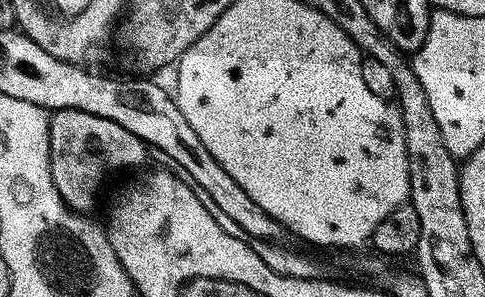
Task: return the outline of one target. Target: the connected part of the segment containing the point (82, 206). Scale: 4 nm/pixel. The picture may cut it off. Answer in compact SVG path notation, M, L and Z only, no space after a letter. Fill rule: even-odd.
M59 108L50 118L50 169L52 182L70 211L90 214L98 204L98 191L113 172L138 168L152 155L151 149L132 130L124 130L108 118L84 110Z

